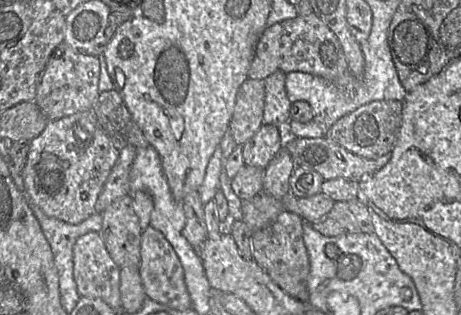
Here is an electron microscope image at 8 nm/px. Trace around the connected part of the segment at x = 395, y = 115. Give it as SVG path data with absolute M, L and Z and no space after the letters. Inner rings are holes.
M376 100L366 103L335 122L325 135L335 144L367 159L389 154L398 137L402 124L403 101Z

